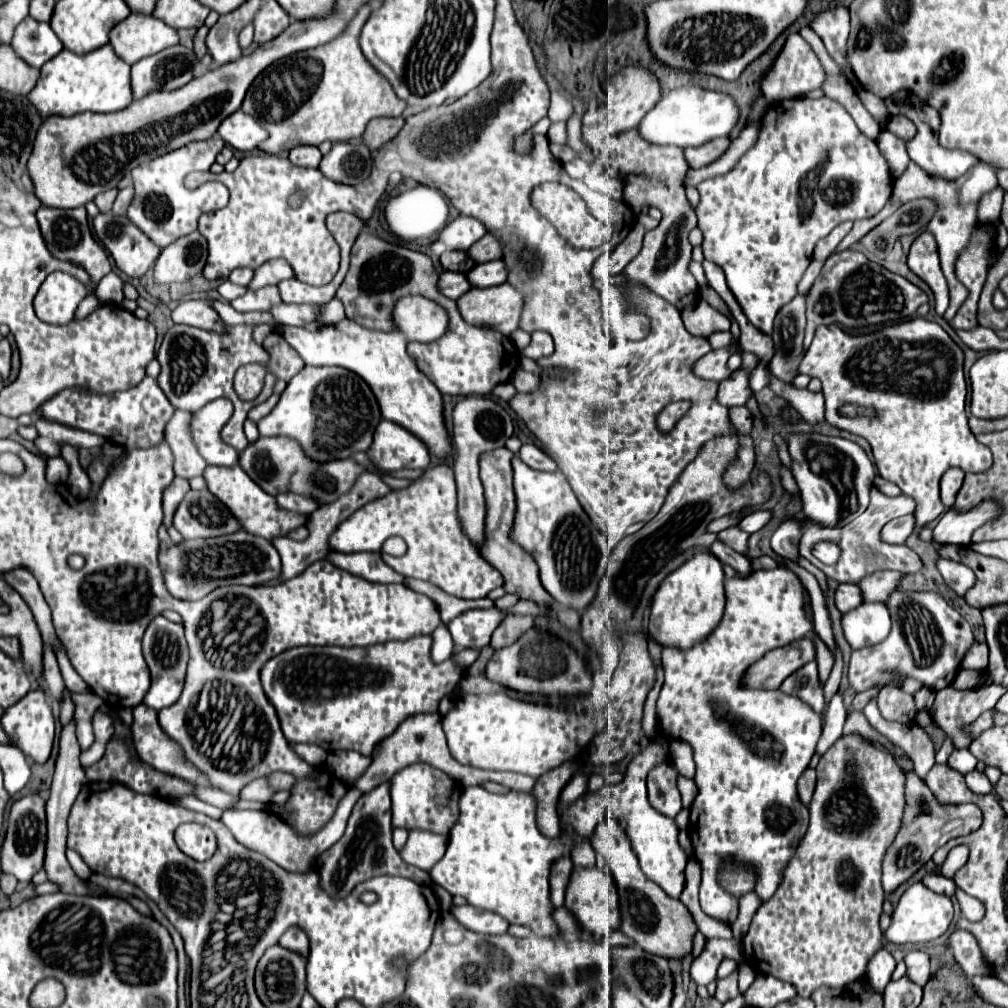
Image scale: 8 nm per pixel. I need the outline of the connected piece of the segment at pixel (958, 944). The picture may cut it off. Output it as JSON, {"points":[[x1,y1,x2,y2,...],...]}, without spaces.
{"points":[[956,930,950,936,950,946,954,952,954,960,958,960,958,964,968,976,992,976,990,964,982,960,982,950,978,948,972,932]]}

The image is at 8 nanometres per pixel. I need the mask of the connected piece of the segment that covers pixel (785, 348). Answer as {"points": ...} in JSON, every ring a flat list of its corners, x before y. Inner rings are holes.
{"points":[[796,296,788,302,774,320,774,348,776,354,770,362,770,372,784,384,792,384,798,376,798,364,802,362,804,350,804,326,806,326,806,296]]}

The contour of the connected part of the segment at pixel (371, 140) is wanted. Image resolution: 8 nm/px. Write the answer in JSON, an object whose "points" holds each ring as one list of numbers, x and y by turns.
{"points":[[398,116,398,118,374,118,366,126,366,132,362,134,362,138,370,150,378,150,388,140,392,140,400,132,402,126,404,126,402,116]]}

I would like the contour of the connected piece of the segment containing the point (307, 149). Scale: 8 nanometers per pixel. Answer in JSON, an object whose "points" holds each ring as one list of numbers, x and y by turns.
{"points":[[296,146,290,150,290,162,302,168,318,168,322,154,316,146]]}

